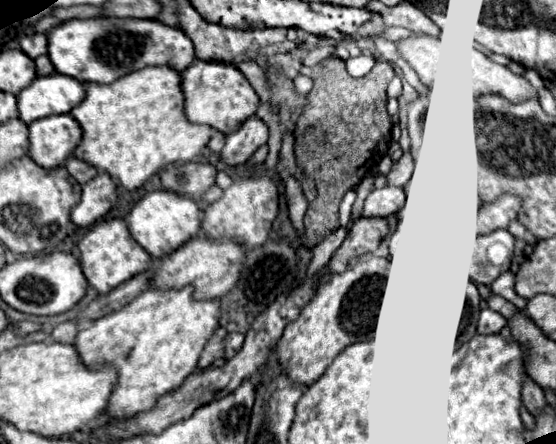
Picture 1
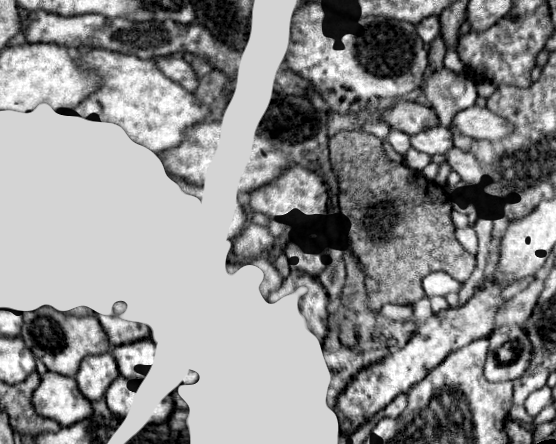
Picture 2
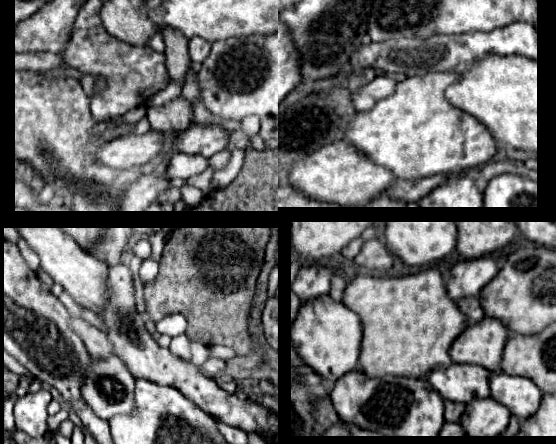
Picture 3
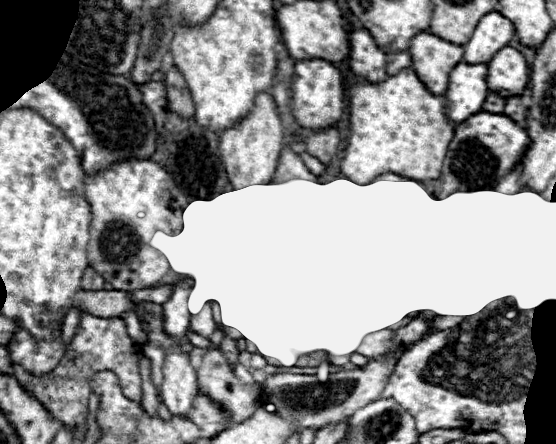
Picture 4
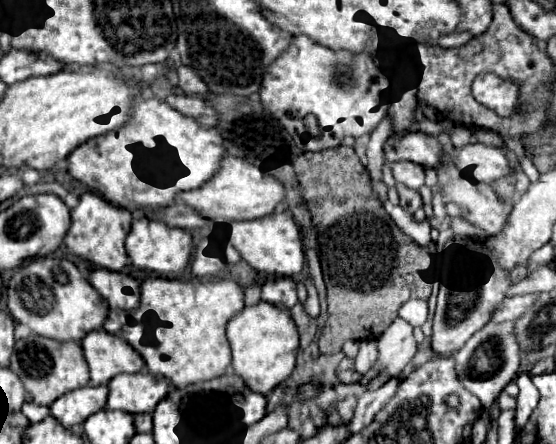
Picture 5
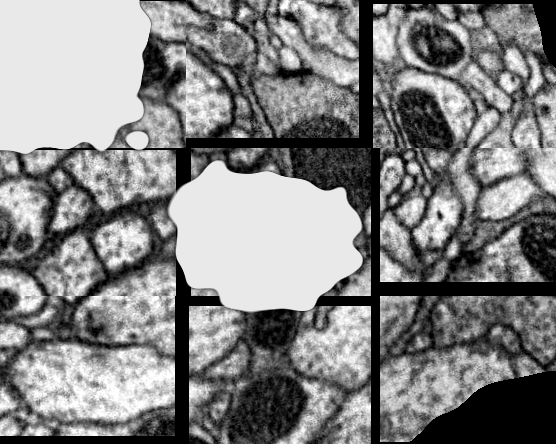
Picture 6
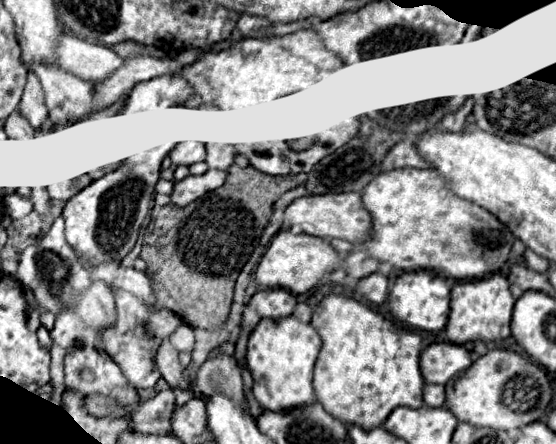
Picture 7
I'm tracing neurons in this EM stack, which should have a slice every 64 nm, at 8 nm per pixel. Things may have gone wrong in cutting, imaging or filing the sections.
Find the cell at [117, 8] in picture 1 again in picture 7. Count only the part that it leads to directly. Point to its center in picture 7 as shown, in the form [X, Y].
[189, 424]

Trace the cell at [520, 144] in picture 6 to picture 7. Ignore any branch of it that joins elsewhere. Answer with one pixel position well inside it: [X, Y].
[31, 107]

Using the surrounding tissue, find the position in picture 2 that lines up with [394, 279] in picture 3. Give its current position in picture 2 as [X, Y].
[234, 262]

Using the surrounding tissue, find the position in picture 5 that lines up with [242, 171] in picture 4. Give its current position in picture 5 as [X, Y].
[252, 185]

